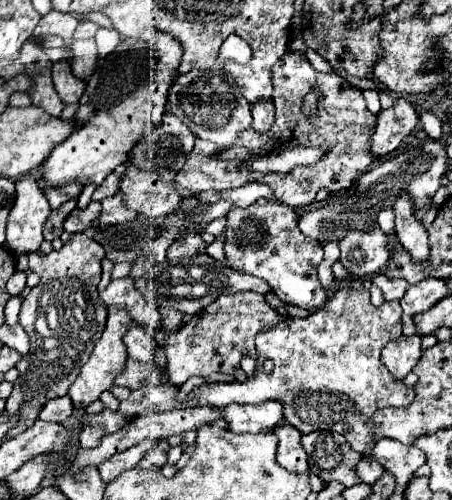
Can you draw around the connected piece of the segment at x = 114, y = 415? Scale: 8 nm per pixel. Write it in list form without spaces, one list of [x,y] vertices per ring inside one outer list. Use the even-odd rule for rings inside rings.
[[[105,409],[105,411],[99,413],[99,415],[83,415],[83,423],[85,423],[85,425],[103,425],[105,431],[107,431],[107,435],[109,435],[109,433],[119,431],[125,423],[129,423],[129,417],[121,415],[119,411]]]

